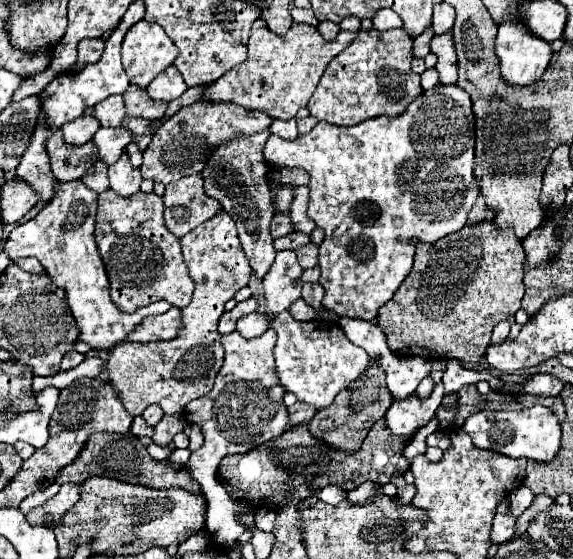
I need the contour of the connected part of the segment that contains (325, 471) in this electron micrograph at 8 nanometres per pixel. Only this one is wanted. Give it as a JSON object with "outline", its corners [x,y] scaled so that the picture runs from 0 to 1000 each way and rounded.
{"outline":[[[665,751],[647,766],[620,812],[602,812],[546,784],[536,758],[522,758],[501,769],[494,780],[469,787],[431,812],[393,816],[379,837],[379,859],[414,898],[442,894],[469,912],[480,912],[480,905],[515,905],[522,894],[557,884],[571,866],[585,866],[602,880],[627,869],[634,859],[675,866],[686,844],[714,841],[714,823],[700,812],[714,787],[717,784],[689,787],[689,780],[668,766]]]}

